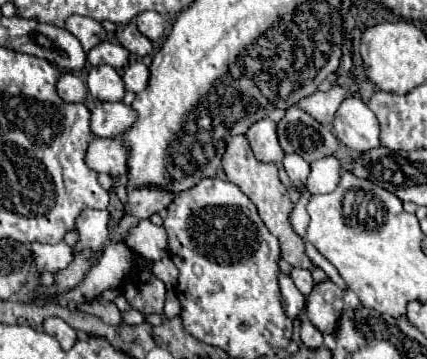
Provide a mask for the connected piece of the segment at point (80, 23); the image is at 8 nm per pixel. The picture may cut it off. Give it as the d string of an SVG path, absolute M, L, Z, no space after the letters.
M71 16L65 28L79 38L85 52L89 52L93 46L97 46L107 36L105 28L97 20L87 18L87 16Z

